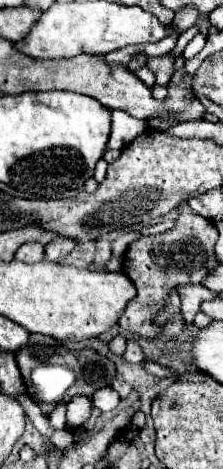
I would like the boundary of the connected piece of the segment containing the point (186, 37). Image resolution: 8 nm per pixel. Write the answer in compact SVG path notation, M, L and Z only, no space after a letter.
M192 25L190 29L186 29L186 31L184 31L184 33L182 33L180 37L178 37L178 43L176 43L176 47L172 49L172 53L174 53L174 57L178 57L178 55L180 55L182 51L184 51L184 47L186 47L186 43L188 43L188 41L190 41L190 39L192 39L192 37L194 37L194 35L198 33L198 31L200 31L200 29L198 29L198 25Z

